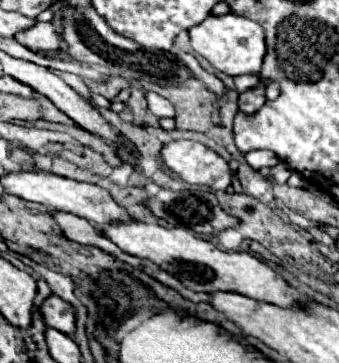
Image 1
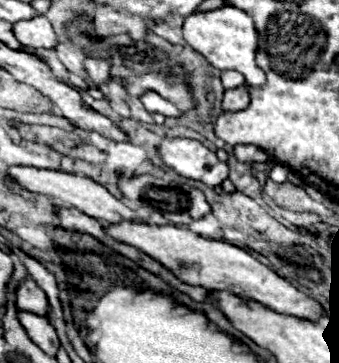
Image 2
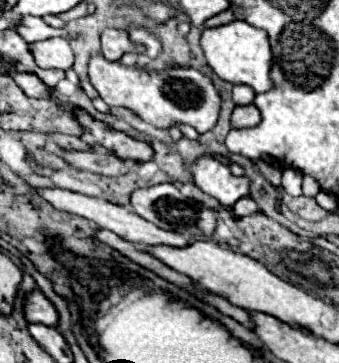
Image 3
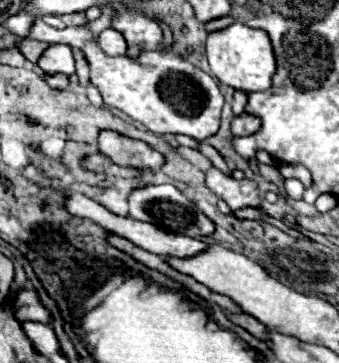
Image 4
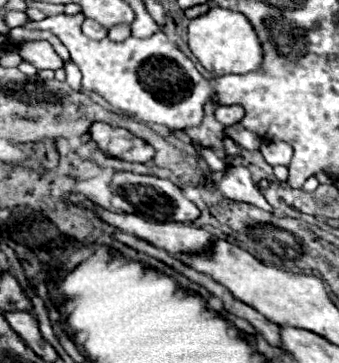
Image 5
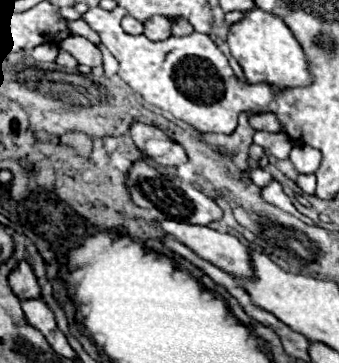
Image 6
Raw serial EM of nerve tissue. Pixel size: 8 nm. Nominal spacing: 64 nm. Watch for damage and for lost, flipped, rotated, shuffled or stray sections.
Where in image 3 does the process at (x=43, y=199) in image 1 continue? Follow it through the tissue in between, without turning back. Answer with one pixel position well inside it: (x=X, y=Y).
(x=110, y=216)

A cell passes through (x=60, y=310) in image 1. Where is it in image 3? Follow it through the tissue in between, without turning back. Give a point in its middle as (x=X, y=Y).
(x=38, y=309)

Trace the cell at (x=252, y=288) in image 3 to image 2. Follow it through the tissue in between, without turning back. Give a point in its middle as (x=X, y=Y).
(x=214, y=265)

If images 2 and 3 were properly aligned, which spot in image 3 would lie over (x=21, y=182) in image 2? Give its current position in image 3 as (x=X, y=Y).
(x=35, y=197)

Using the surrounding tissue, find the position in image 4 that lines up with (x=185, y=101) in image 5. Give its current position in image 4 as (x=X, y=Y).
(x=203, y=117)

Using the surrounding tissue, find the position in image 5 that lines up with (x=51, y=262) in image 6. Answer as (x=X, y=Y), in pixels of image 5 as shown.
(x=28, y=272)

